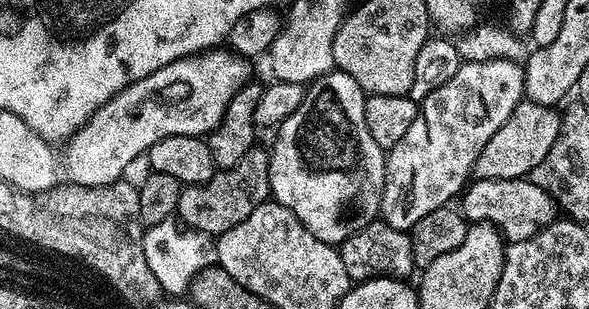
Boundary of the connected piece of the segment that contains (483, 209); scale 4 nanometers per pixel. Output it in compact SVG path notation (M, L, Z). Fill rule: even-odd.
M524 177L474 180L460 194L460 201L459 212L466 222L492 226L509 243L527 239L542 226L550 225L559 213L552 197Z

